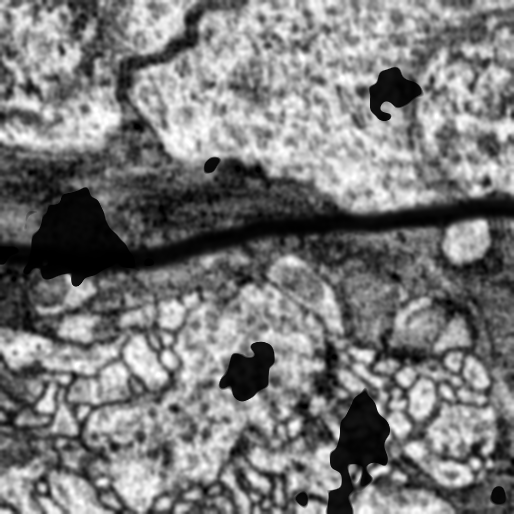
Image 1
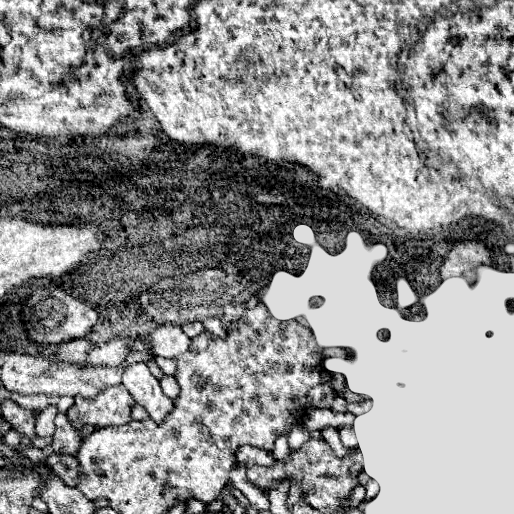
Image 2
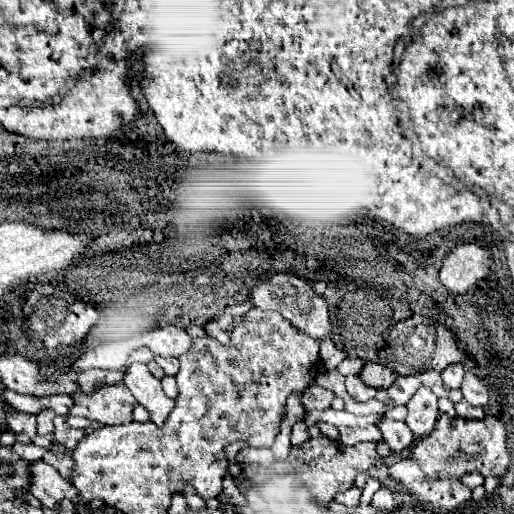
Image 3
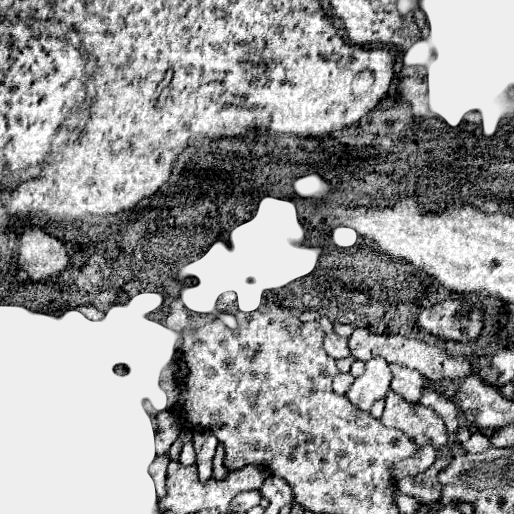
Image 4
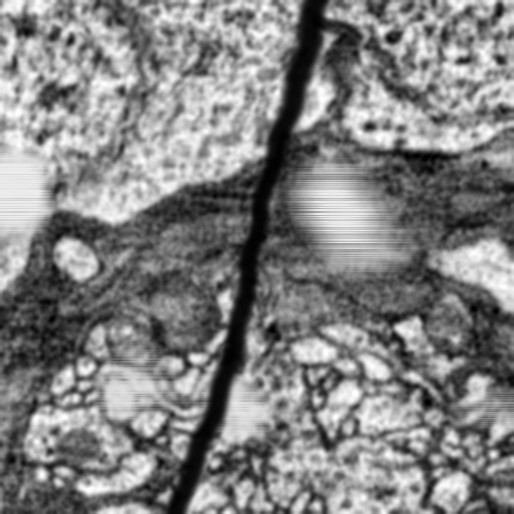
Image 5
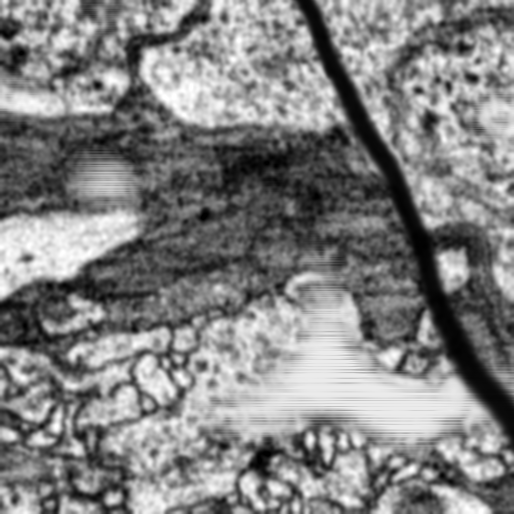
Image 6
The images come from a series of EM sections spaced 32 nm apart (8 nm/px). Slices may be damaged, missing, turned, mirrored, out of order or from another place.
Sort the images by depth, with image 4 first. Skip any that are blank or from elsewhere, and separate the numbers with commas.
4, 6, 1, 2, 3, 5

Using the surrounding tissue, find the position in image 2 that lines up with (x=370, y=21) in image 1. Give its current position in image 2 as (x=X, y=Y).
(x=370, y=4)

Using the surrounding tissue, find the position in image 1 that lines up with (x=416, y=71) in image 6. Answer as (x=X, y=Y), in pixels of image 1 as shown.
(x=434, y=82)

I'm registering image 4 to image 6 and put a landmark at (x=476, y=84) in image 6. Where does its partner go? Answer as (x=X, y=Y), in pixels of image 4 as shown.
(x=21, y=75)

